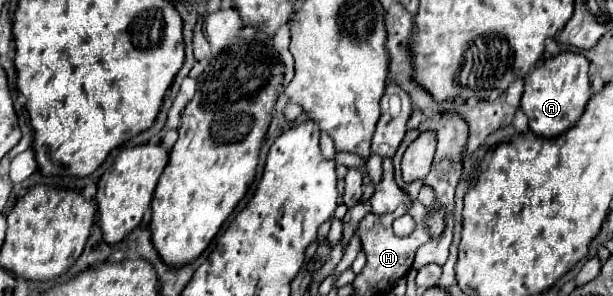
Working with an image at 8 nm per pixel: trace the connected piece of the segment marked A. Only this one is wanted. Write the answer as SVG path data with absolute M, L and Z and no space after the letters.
M562 52L540 62L524 78L524 96L520 110L528 116L530 130L538 136L558 136L572 128L584 112L590 100L590 76L588 60L576 52Z

